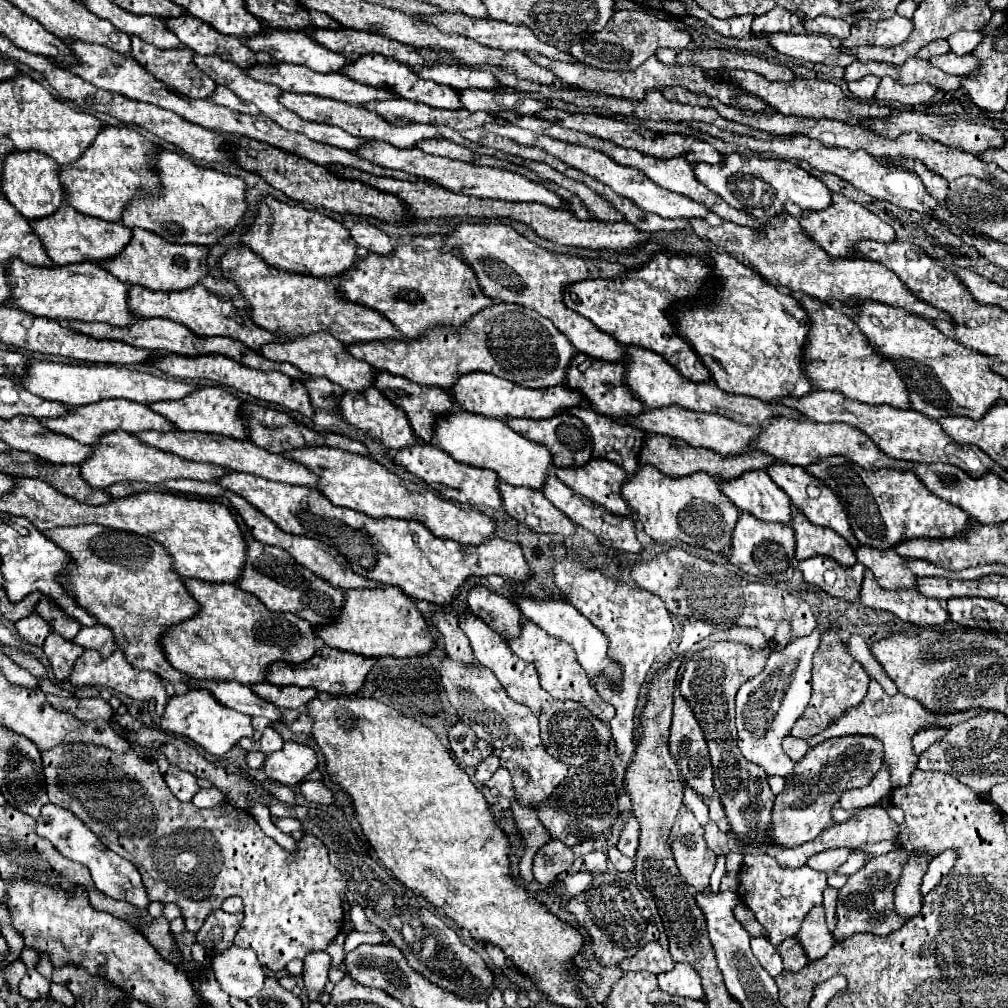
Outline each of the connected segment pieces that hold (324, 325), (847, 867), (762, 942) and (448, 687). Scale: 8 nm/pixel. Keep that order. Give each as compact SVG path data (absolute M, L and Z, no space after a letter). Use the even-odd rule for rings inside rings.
M247 247L227 251L221 257L221 269L225 277L235 281L245 299L251 303L251 319L271 333L285 333L295 337L325 331L333 337L339 337L339 341L343 341L345 345L403 339L399 329L395 329L395 325L391 325L387 317L383 317L375 309L345 299L345 295L335 287L333 281L267 267L261 257L251 253L251 249Z
M855 849L855 851L851 851L851 855L849 855L847 863L843 863L843 865L841 865L841 869L837 869L837 873L853 875L853 873L857 873L857 871L865 865L865 861L869 861L869 859L871 859L871 855L869 855L869 853Z
M753 937L751 939L751 949L753 949L753 955L759 959L759 963L767 969L767 973L771 977L777 977L782 973L784 966L781 965L781 957L779 957L777 949L769 943L769 939Z
M449 657L441 663L441 681L451 705L459 713L459 719L467 723L479 739L493 745L493 753L501 759L501 767L505 767L513 777L517 799L523 805L535 805L549 797L551 791L563 781L569 767L545 751L543 741L539 739L537 721L527 707L507 699L505 689L499 685L493 673L487 673L481 667L465 669L463 665L453 663Z

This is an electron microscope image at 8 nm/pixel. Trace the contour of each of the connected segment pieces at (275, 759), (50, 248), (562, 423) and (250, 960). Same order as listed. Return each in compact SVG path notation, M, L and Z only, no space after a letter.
M287 741L281 751L267 755L263 773L281 785L299 785L317 767L317 753L301 743Z
M67 203L63 205L63 209L59 209L59 213L53 213L53 217L47 217L43 221L31 221L31 227L55 265L71 265L79 261L103 263L117 257L131 241L131 229L123 223L107 223L103 219L83 215Z
M559 413L559 417L551 417L551 419L539 419L539 421L507 421L507 425L511 429L515 429L517 433L521 433L523 437L537 441L541 445L545 445L551 453L553 453L553 463L557 467L563 469L573 469L573 467L583 467L587 465L587 461L593 459L593 439L589 429L585 427L585 423L571 415L571 413Z
M235 945L213 959L213 973L227 995L243 1001L259 995L267 977L255 953Z

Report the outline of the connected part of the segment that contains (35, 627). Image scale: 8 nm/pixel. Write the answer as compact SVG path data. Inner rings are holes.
M37 613L29 615L27 619L17 621L15 627L17 627L19 635L21 635L25 641L29 641L29 643L33 643L33 645L39 645L39 647L45 643L47 635L51 633L51 627L47 625L47 621L43 621L43 617L39 617Z

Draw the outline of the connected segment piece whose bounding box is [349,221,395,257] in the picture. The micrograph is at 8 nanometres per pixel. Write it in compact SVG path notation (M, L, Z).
M367 221L355 223L349 231L351 231L351 237L355 237L355 243L371 253L391 257L391 253L395 251L395 247L391 245L391 237L381 229L377 229L375 225L369 225Z

